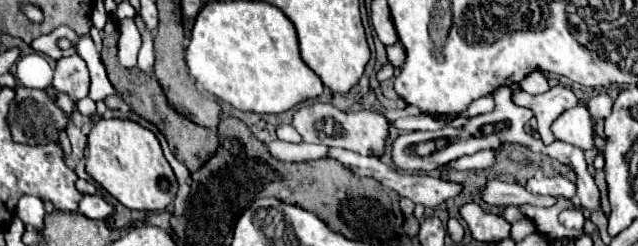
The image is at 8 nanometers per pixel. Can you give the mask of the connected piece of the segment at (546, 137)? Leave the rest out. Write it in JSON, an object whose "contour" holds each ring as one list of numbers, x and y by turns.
{"contour":[[511,85,513,89,513,103,521,105,521,107,531,107,531,111,535,113,538,123,538,133,541,140,546,144,555,141,553,133,551,133,551,123,567,109,575,107,579,103,579,99,573,95,571,89,567,87,553,87,547,93,541,95,529,95,521,89,521,85]]}

